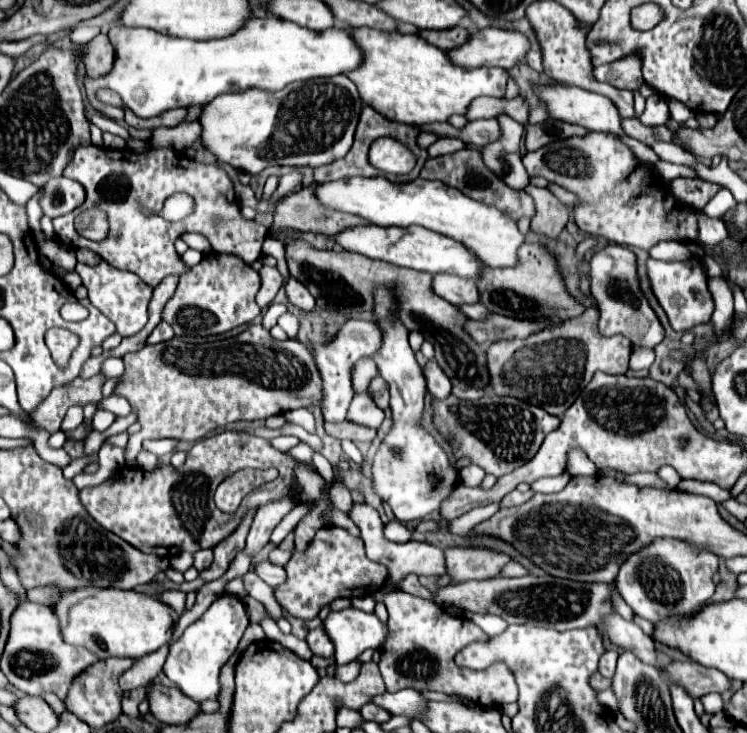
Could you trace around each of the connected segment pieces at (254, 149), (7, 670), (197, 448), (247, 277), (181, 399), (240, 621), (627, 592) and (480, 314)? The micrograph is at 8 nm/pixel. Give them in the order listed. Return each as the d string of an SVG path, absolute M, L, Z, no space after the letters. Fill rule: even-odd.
M347 76L287 84L279 92L245 90L221 94L201 108L201 144L237 170L259 174L267 166L325 166L343 158L351 144L363 102Z
M27 600L15 608L9 640L1 658L1 672L15 688L31 696L53 692L59 698L63 698L73 682L73 676L79 676L87 666L95 662L97 656L93 656L87 648L63 642L59 632L59 620L49 606Z
M221 432L199 440L179 468L163 464L153 472L147 472L139 466L123 466L121 480L117 480L117 484L103 482L93 488L83 488L79 496L87 512L109 532L117 534L145 554L173 558L179 552L195 554L197 550L213 548L239 526L249 508L261 508L271 500L283 498L285 492L287 496L295 496L299 502L315 502L315 508L295 526L295 550L303 552L315 532L323 526L329 526L329 522L323 520L323 512L331 508L329 494L325 494L325 482L311 466L295 462L285 452L275 450L265 438L249 434ZM241 468L277 468L279 476L273 482L265 482L251 490L235 514L223 514L213 502L215 488L221 480Z
M207 254L203 260L179 276L175 294L163 308L163 320L175 330L175 336L213 336L229 332L241 324L251 322L261 314L255 302L261 278L249 264L239 256L229 254Z
M249 326L245 332L209 342L209 344L187 344L181 340L167 340L155 346L145 346L139 352L123 356L125 372L117 382L113 394L123 396L131 402L137 412L140 432L129 436L125 452L127 461L136 461L140 444L148 438L177 438L177 440L199 440L205 438L213 428L225 426L239 420L265 420L275 414L283 414L295 408L307 408L315 402L321 404L321 376L315 368L315 360L309 350L297 340L279 342L271 338L263 326Z
M221 594L205 614L193 622L183 636L171 646L167 662L163 666L165 676L179 688L185 695L196 702L203 702L207 698L217 700L219 694L219 670L235 652L245 628L249 624L247 614L243 612L243 602L237 596Z
M657 538L653 544L641 548L641 552L635 552L625 560L625 564L621 564L615 584L633 612L655 624L667 616L689 614L709 602L715 592L713 576L717 570L717 554L699 550L677 538Z
M463 304L457 308L461 308L461 312L465 312L469 318L485 318L489 314L489 310L483 304Z

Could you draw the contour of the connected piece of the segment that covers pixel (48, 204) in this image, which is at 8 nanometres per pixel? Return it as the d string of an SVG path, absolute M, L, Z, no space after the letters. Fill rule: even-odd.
M65 176L51 178L43 186L43 190L45 190L45 196L41 198L41 208L43 208L43 214L47 214L49 218L57 218L61 214L73 212L85 200L85 190L81 188L81 184Z

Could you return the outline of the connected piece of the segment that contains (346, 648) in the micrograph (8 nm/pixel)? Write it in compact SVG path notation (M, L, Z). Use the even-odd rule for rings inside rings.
M353 606L331 610L323 626L335 646L335 660L339 666L355 660L367 648L379 648L387 636L387 628L375 614L367 614Z

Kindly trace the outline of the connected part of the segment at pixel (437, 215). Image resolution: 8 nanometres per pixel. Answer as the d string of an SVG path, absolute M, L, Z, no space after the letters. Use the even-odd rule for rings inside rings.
M353 176L323 184L315 182L315 196L323 206L331 210L355 214L379 226L405 228L411 224L419 224L427 230L449 236L465 244L471 252L477 252L477 256L481 256L481 260L485 260L491 268L513 266L517 262L517 248L525 240L525 236L517 228L517 222L507 218L503 212L487 204L475 202L457 188L441 184L439 180L417 178L413 182L395 184L383 176L375 178Z

